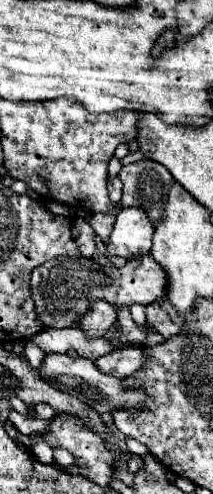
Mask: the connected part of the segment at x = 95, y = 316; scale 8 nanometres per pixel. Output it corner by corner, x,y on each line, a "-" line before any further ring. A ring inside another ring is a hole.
96,301
90,311
86,313
86,317
82,317
80,321
80,329
88,335
88,337
102,337
104,333
108,333
110,325
114,325
116,321
116,311
106,305
104,301

